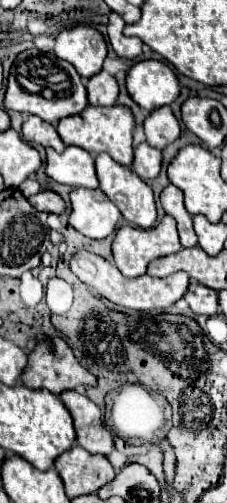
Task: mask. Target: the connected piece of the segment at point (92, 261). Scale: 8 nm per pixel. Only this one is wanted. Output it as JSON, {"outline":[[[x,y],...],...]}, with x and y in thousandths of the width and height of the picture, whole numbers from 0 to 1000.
{"outline":[[[357,497],[339,501],[339,509],[322,509],[313,517],[313,537],[392,569],[410,569],[427,577],[427,584],[445,584],[454,592],[586,612],[586,616],[674,616],[674,612],[744,612],[753,604],[771,604],[789,592],[806,592],[806,584],[824,581],[833,569],[833,549],[806,541],[771,541],[736,553],[674,553],[656,545],[639,549],[604,549],[604,553],[559,553],[542,549],[507,525],[471,521],[463,513]]]}

